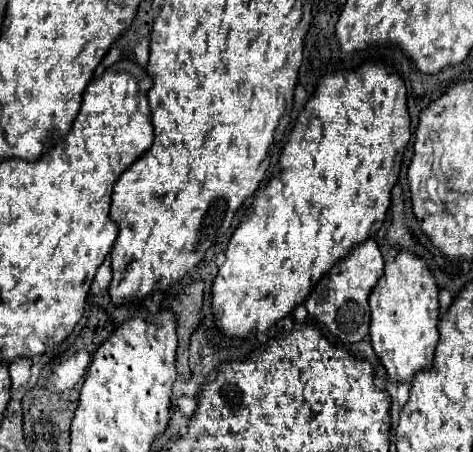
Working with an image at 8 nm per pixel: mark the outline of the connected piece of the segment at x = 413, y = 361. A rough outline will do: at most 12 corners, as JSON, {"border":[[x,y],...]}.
{"border":[[400,251],[370,293],[390,383],[432,369],[438,287]]}

